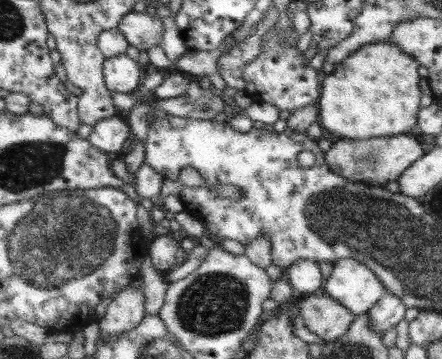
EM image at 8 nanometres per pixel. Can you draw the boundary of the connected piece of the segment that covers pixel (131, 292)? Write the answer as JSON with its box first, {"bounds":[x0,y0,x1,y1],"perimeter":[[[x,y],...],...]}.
{"bounds":[98,285,148,339],"perimeter":[[[128,285],[120,293],[116,293],[109,302],[105,315],[98,321],[100,328],[99,338],[111,339],[134,330],[144,320],[144,317],[148,315],[145,299],[143,290],[133,285]]]}

